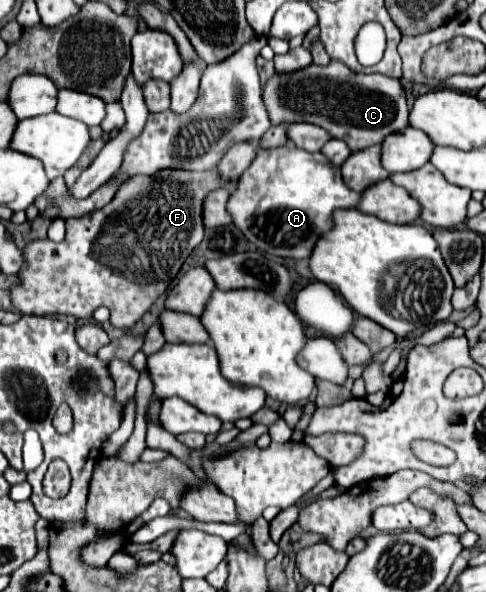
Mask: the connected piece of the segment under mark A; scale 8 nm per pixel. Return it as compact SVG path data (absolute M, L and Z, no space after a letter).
M277 147L261 149L257 153L253 165L241 175L235 193L229 197L227 209L233 215L233 223L261 253L283 259L309 259L321 235L333 229L333 211L357 207L359 201L361 195L343 183L341 169L329 165L329 159L325 159L323 153L309 153L297 147Z

